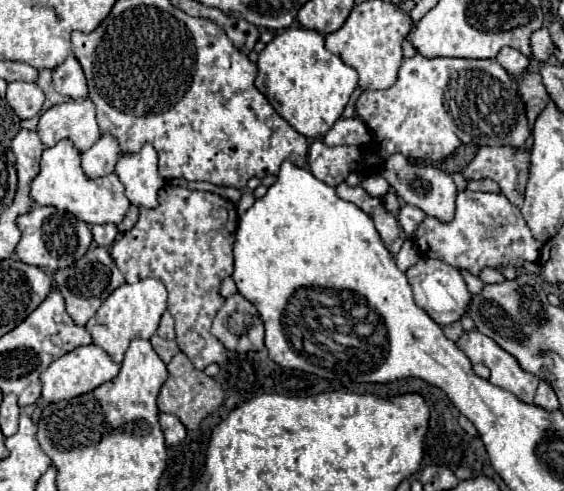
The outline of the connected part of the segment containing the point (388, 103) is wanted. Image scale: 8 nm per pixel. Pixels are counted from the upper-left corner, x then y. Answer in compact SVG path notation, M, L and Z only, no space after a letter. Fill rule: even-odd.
M414 55L406 59L398 69L398 79L390 89L384 91L364 91L356 101L356 119L360 119L372 131L372 143L368 147L326 147L322 141L312 141L308 153L308 165L314 177L326 181L326 185L336 187L346 181L350 173L358 173L360 177L370 177L382 173L384 159L402 153L408 159L416 161L440 161L456 151L456 147L474 143L482 145L508 145L512 149L526 149L530 127L526 119L524 101L516 89L514 79L506 73L506 69L496 59L426 59L422 55Z

